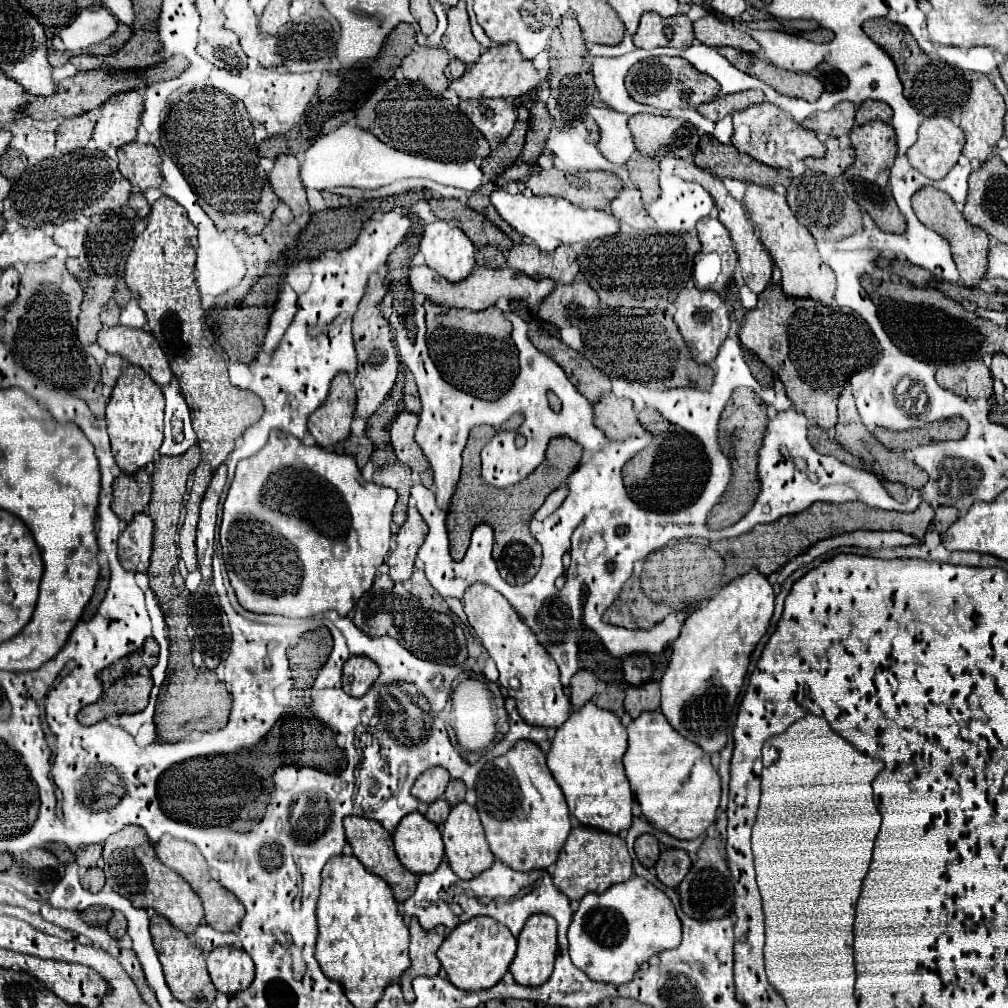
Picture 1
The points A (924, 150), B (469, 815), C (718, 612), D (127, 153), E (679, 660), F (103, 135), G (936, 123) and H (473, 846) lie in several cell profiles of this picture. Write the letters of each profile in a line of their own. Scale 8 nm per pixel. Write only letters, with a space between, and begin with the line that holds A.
A G
B H
C E
D
F

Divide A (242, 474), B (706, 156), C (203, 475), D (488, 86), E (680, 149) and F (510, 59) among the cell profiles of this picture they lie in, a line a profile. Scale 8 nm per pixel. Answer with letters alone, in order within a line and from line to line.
A
B
C
D F
E

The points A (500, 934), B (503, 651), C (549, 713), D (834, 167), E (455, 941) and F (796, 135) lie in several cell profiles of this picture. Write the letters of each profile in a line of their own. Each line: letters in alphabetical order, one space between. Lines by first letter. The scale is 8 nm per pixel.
A E
B C
D
F

